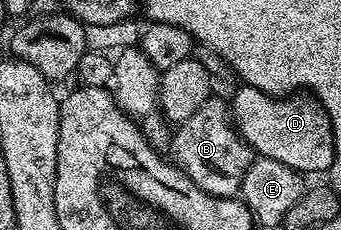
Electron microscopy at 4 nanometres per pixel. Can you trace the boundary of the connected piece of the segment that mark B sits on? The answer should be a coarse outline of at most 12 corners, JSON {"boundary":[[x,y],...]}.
{"boundary":[[211,97],[173,132],[172,162],[221,199],[255,152]]}

